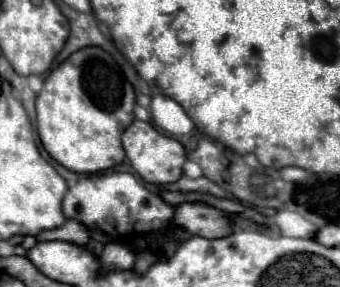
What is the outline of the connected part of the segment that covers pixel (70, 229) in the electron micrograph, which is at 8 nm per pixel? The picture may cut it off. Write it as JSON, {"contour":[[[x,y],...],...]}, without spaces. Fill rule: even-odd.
{"contour":[[[68,218],[64,222],[64,226],[60,226],[56,230],[44,230],[36,236],[36,240],[66,240],[66,242],[84,246],[86,244],[86,226],[80,224],[78,220]]]}

